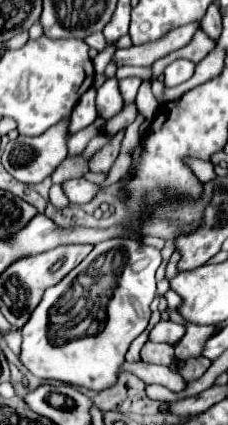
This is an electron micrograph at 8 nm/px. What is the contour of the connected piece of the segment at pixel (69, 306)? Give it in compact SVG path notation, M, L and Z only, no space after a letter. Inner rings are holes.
M111 238L99 242L75 270L71 270L57 286L45 292L41 304L23 326L23 346L19 354L23 366L43 380L59 380L73 386L85 386L89 390L109 388L117 380L119 366L125 360L129 344L149 324L149 304L157 294L155 272L161 262L163 258L159 250L141 246L133 238Z

